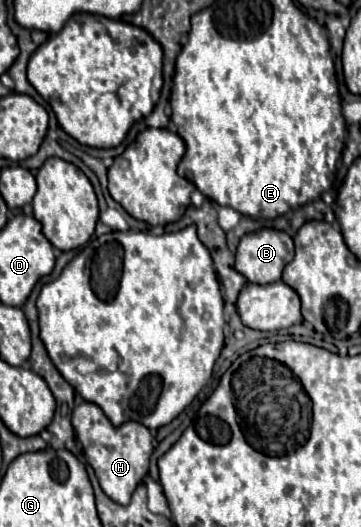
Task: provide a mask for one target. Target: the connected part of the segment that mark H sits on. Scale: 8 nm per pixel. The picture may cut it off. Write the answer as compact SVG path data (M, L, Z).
M83 402L73 410L71 416L77 440L83 446L85 458L91 464L91 468L95 470L95 476L99 478L99 484L103 488L103 492L119 502L119 504L129 504L133 490L139 486L139 482L143 480L143 476L149 470L149 458L153 452L153 436L149 434L149 430L139 424L139 422L125 422L123 426L115 428L109 418L103 414L103 410L97 404L91 402Z

